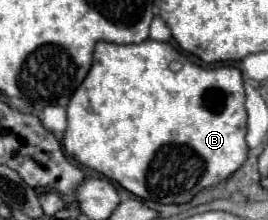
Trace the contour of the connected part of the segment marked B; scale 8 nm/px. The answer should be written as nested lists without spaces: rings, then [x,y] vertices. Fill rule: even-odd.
[[[146,39],[138,45],[98,41],[92,67],[68,103],[64,151],[78,163],[118,181],[130,193],[158,203],[186,203],[200,189],[228,179],[248,155],[244,83],[236,67],[204,69],[170,43]]]

